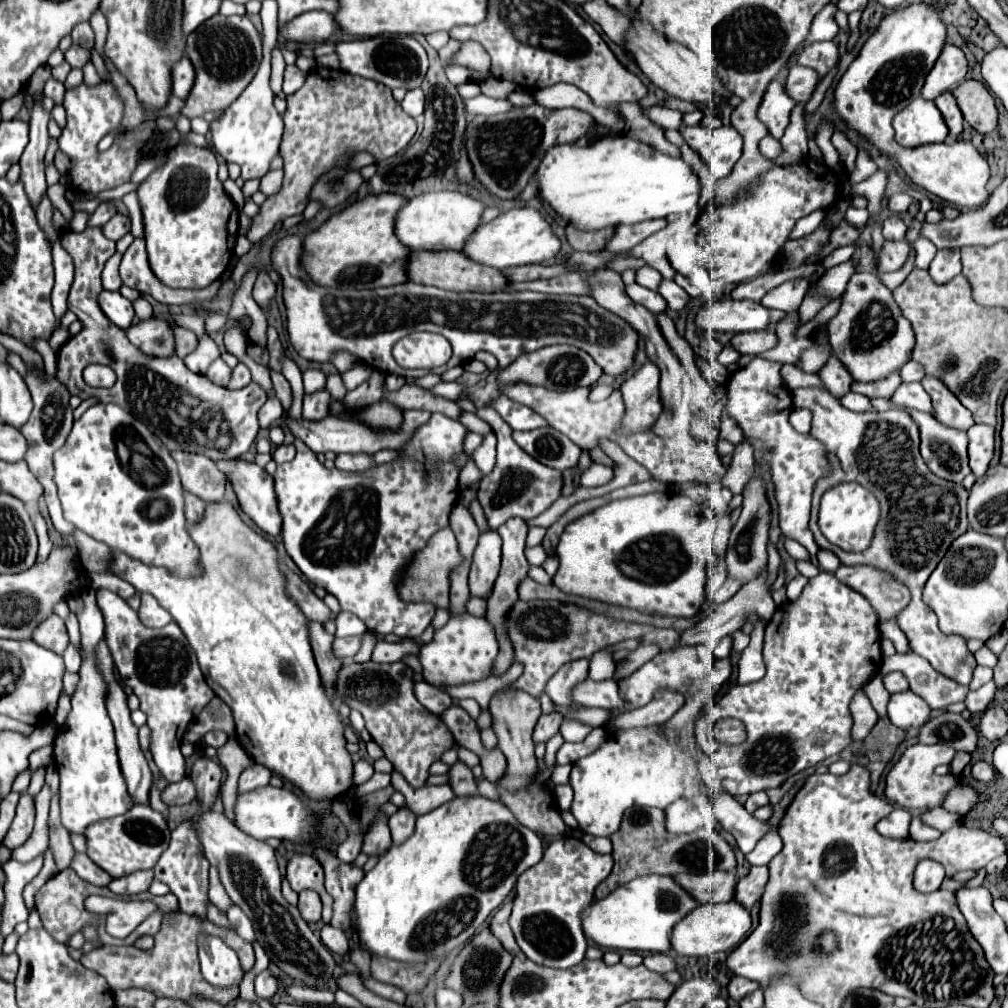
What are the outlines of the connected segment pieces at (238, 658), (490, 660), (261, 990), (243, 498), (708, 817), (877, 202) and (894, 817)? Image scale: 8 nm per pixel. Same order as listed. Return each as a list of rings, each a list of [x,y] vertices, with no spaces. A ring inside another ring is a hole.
[[[227,500],[207,504],[199,522],[189,526],[187,532],[199,548],[197,576],[181,578],[167,572],[167,568],[147,566],[141,560],[133,560],[125,552],[113,552],[109,572],[127,580],[137,592],[153,594],[173,616],[187,636],[189,646],[195,650],[207,684],[233,710],[237,740],[247,754],[271,772],[281,774],[299,786],[309,798],[331,802],[341,792],[349,790],[353,762],[345,750],[343,724],[325,694],[315,666],[309,640],[309,620],[285,590],[285,574],[281,572],[277,548],[267,538],[253,532]]]
[[[469,612],[455,614],[443,628],[435,630],[435,636],[429,644],[421,646],[419,662],[423,666],[423,678],[437,688],[463,686],[469,682],[485,680],[493,674],[493,664],[499,654],[497,644],[495,628],[485,616],[473,616]]]
[[[263,970],[255,976],[255,994],[259,998],[273,998],[279,992],[279,980],[273,976],[271,970]]]
[[[221,460],[217,462],[219,470],[231,480],[233,490],[239,498],[239,504],[243,508],[243,512],[267,534],[271,536],[279,536],[281,534],[281,512],[277,508],[277,496],[275,496],[275,484],[273,484],[273,476],[269,476],[263,468],[259,468],[257,464],[249,464],[245,460]]]
[[[707,796],[699,800],[699,806],[693,806],[689,800],[679,798],[665,808],[665,828],[669,834],[687,834],[715,824],[715,814]]]
[[[877,170],[873,176],[869,176],[855,188],[857,196],[865,196],[869,200],[867,210],[871,214],[875,214],[879,206],[885,202],[885,184],[887,184],[887,174],[883,170]]]
[[[895,808],[877,824],[877,832],[883,834],[885,838],[909,838],[909,824],[911,824],[909,810]]]

